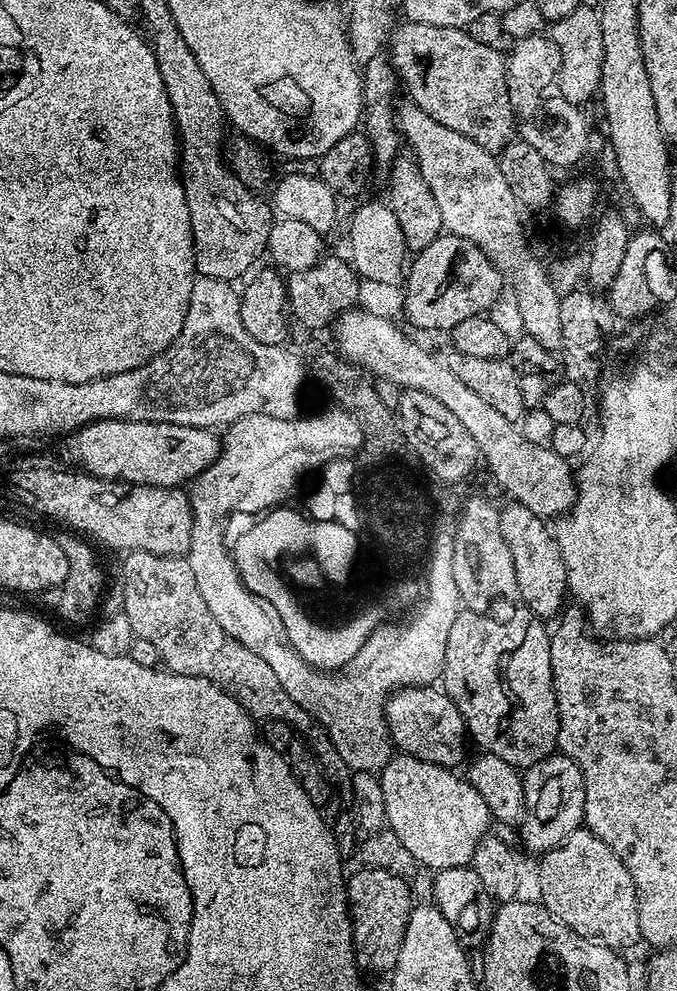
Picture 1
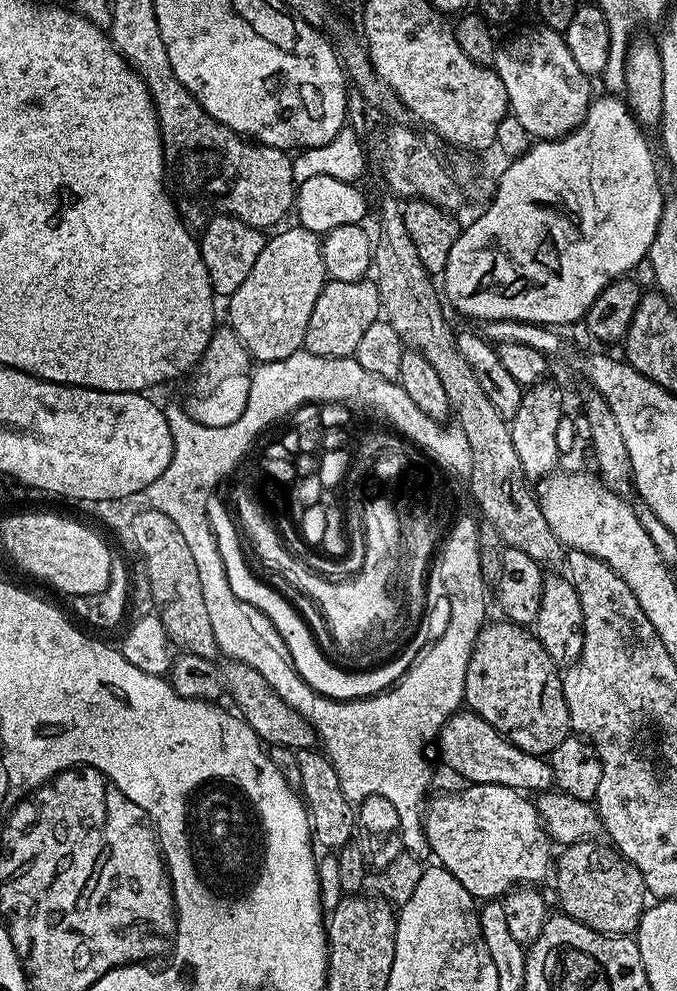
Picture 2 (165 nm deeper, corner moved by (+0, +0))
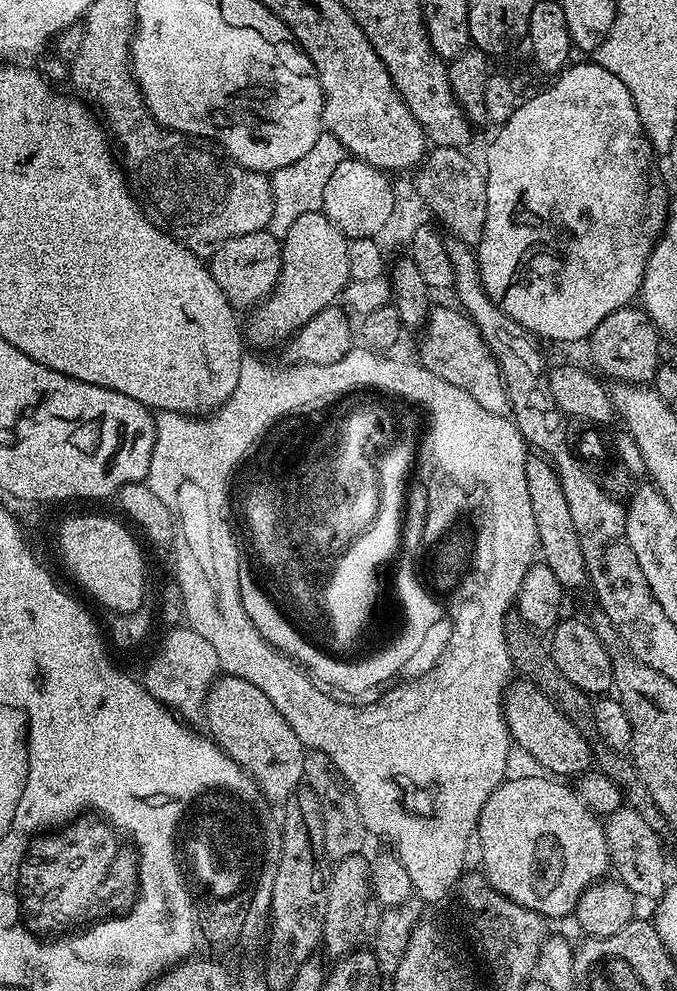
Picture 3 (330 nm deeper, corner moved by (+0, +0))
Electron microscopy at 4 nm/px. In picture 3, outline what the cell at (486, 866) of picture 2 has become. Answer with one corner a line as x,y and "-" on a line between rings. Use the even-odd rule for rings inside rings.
547,775
520,776
517,780
505,779
486,798
480,821
476,824
475,839
480,840
480,860
484,863
482,874
506,898
526,906
549,921
559,916
571,917
576,904
591,884
596,883
610,868
608,835
604,833
601,817
586,806
575,787
566,785

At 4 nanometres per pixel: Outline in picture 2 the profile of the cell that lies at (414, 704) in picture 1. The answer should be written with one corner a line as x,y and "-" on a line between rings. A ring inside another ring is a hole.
461,710
442,726
438,737
440,756
452,772
457,772
468,784
493,784
515,788
525,794
547,792
553,787
551,763
545,757
535,756
518,750
490,722
486,722
477,712

